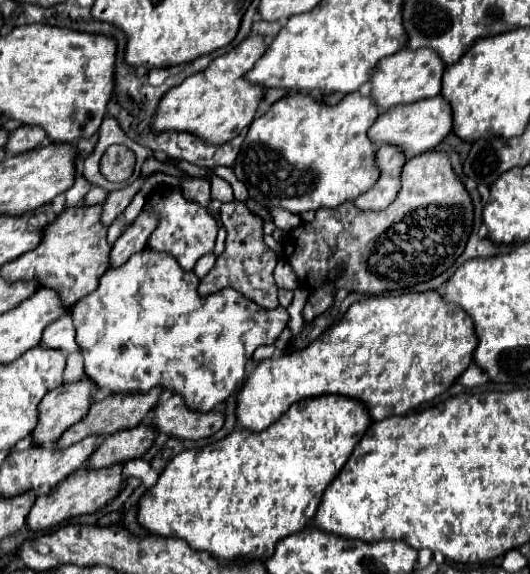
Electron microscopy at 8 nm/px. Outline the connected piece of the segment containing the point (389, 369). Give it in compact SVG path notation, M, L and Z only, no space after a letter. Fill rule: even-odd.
M427 291L401 297L369 297L353 303L347 313L309 347L283 353L275 359L259 361L239 389L235 419L241 429L263 431L273 421L277 421L291 407L291 403L327 393L345 395L363 403L369 411L371 421L381 421L391 415L403 415L447 391L451 383L471 365L473 349L475 331L471 327L471 319L467 319L467 313L463 313L461 307L443 303L439 293Z

